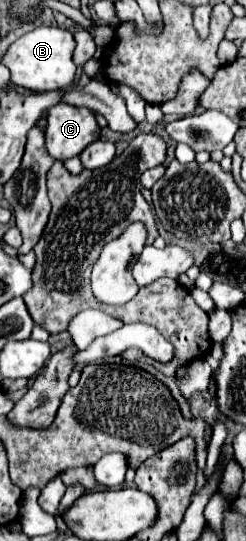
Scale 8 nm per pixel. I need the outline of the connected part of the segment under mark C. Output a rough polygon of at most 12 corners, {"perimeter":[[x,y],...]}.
{"perimeter":[[87,107],[47,111],[45,147],[53,159],[77,157],[99,139]]}

